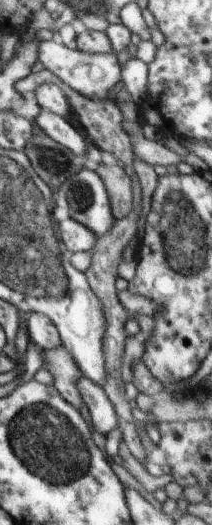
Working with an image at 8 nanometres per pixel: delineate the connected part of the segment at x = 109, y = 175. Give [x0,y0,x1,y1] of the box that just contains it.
[96,163,134,219]

